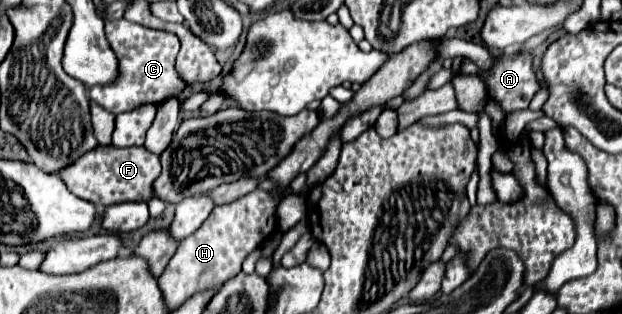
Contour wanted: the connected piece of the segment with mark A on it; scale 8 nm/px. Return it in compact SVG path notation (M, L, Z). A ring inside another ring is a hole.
M514 51L514 53L502 53L498 57L492 57L494 63L488 71L480 69L472 59L462 59L462 65L460 65L460 75L478 75L484 85L486 85L486 95L488 99L496 101L504 115L508 113L514 113L514 111L520 111L520 109L528 109L532 97L536 95L536 91L540 89L540 81L534 73L534 67L532 67L532 53L522 53L522 51Z

